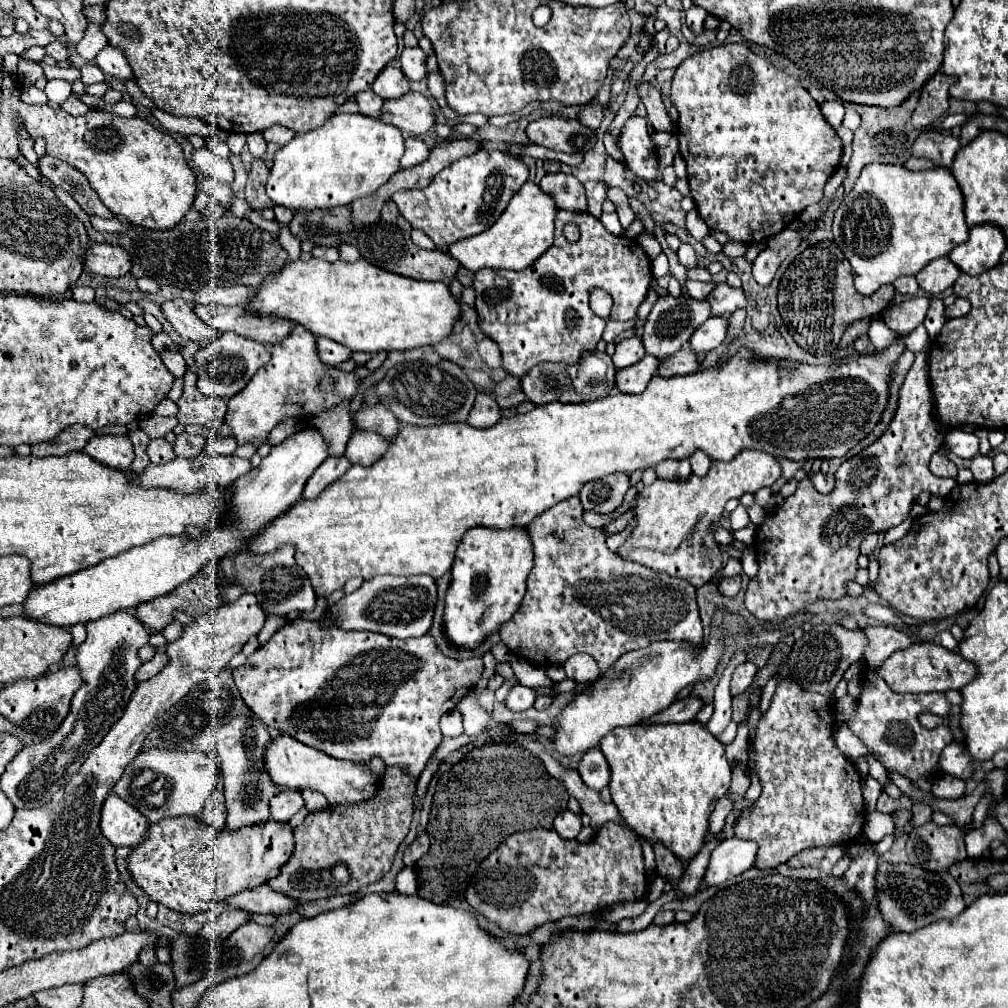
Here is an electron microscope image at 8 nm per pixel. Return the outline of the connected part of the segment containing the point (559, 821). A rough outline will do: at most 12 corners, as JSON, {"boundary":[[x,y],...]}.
{"boundary":[[569,809],[559,813],[553,829],[563,839],[575,839],[581,831],[581,815]]}

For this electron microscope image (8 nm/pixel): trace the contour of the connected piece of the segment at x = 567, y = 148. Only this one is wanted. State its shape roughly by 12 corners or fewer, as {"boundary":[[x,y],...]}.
{"boundary":[[561,115],[535,119],[531,143],[553,151],[587,153],[595,133]]}

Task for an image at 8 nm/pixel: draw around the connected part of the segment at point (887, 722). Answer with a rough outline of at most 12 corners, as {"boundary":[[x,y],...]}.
{"boundary":[[869,669],[849,729],[887,769],[935,779],[953,741],[945,693],[897,695]]}

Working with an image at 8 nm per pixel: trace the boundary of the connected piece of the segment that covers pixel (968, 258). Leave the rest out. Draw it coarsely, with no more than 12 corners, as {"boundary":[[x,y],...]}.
{"boundary":[[995,225],[971,227],[949,253],[967,275],[999,263],[1005,235]]}

